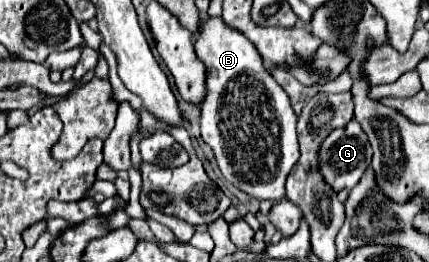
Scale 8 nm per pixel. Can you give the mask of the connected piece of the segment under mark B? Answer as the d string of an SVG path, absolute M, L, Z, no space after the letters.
M203 18L201 30L197 34L195 52L207 68L207 96L201 104L201 138L211 146L219 170L235 188L257 198L279 202L285 198L285 180L299 160L297 142L297 116L289 104L285 90L275 82L275 78L265 70L261 56L255 46L241 32L229 30L221 18Z

